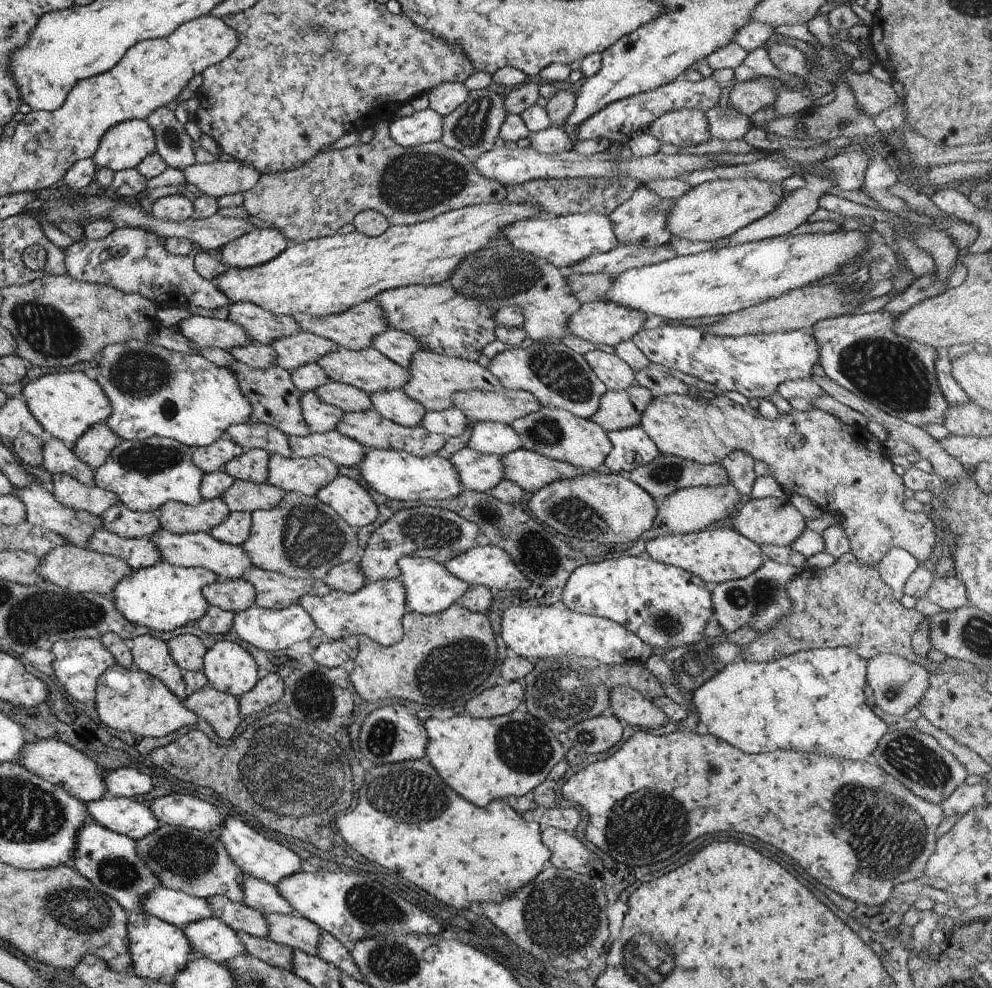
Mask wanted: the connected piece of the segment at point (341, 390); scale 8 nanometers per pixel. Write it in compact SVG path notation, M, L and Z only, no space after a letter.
M329 380L316 392L325 403L337 406L344 413L367 411L373 408L369 393L348 383Z

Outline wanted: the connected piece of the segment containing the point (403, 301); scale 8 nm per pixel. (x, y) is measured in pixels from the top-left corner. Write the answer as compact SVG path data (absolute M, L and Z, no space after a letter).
M450 284L398 287L377 294L374 300L383 308L388 328L398 329L404 333L411 334L412 337L416 337L422 343L422 349L425 351L447 354L464 360L478 361L486 344L490 344L490 342L497 339L495 314L498 310L480 302L480 300L476 300L474 297L457 291Z

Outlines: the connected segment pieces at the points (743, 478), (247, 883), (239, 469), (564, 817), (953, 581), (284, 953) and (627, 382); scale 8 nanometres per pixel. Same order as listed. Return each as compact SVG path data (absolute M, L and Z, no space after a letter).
M733 450L722 462L728 471L730 482L739 490L744 499L750 497L751 490L757 477L755 473L755 458L743 450Z
M242 875L239 882L243 892L243 902L246 906L259 910L262 914L278 913L292 914L295 913L290 903L277 893L277 888L266 881Z
M264 449L246 450L240 456L227 462L222 470L235 479L266 483L269 475L269 458L271 455Z
M542 806L532 810L530 814L522 813L521 816L524 820L536 821L542 831L548 827L556 827L557 829L573 833L574 828L582 822L580 812L574 808L567 808L565 806L562 806L562 808L552 808L552 810L550 808L540 810L540 808Z
M956 576L935 578L925 598L938 604L944 611L953 611L970 604L965 584Z
M235 931L246 952L269 965L293 970L293 949L266 937L255 937L244 931Z
M597 349L589 351L584 356L591 369L604 382L608 390L624 390L636 384L633 368L615 354Z

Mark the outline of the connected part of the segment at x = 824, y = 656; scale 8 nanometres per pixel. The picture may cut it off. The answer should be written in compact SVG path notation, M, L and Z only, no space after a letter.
M848 647L810 649L763 663L744 661L740 657L720 666L712 678L694 690L691 702L710 735L740 748L746 754L772 752L780 748L866 761L888 730L882 719L866 705L866 669L867 660Z

